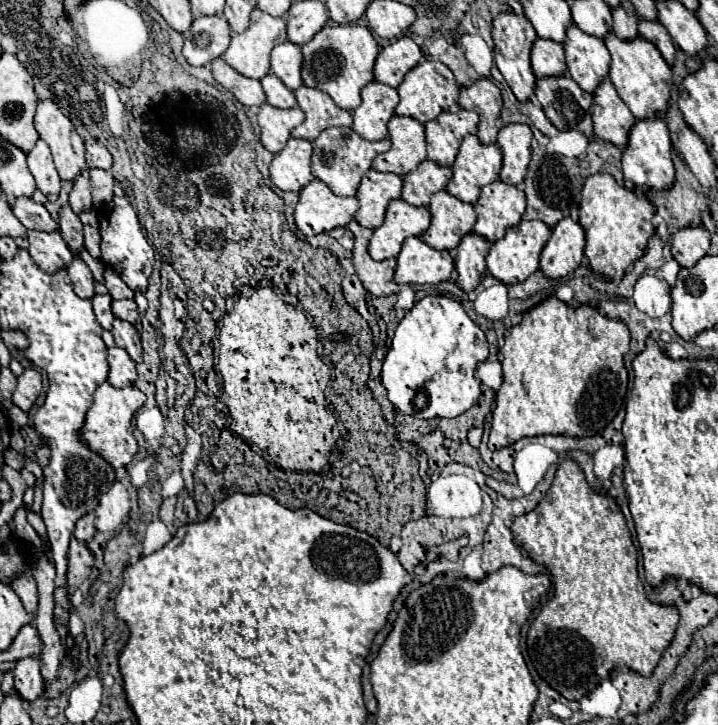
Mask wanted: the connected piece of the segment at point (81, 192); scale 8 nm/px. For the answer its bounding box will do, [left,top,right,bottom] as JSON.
[69,170,91,214]

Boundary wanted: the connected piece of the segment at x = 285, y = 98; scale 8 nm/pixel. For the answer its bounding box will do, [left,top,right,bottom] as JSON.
[261,74,297,108]

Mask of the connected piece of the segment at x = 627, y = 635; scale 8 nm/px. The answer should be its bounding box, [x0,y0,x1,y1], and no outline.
[511,460,677,702]

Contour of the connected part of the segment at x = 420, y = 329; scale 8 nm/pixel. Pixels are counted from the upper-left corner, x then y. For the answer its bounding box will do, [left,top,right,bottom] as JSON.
[381,296,489,418]

